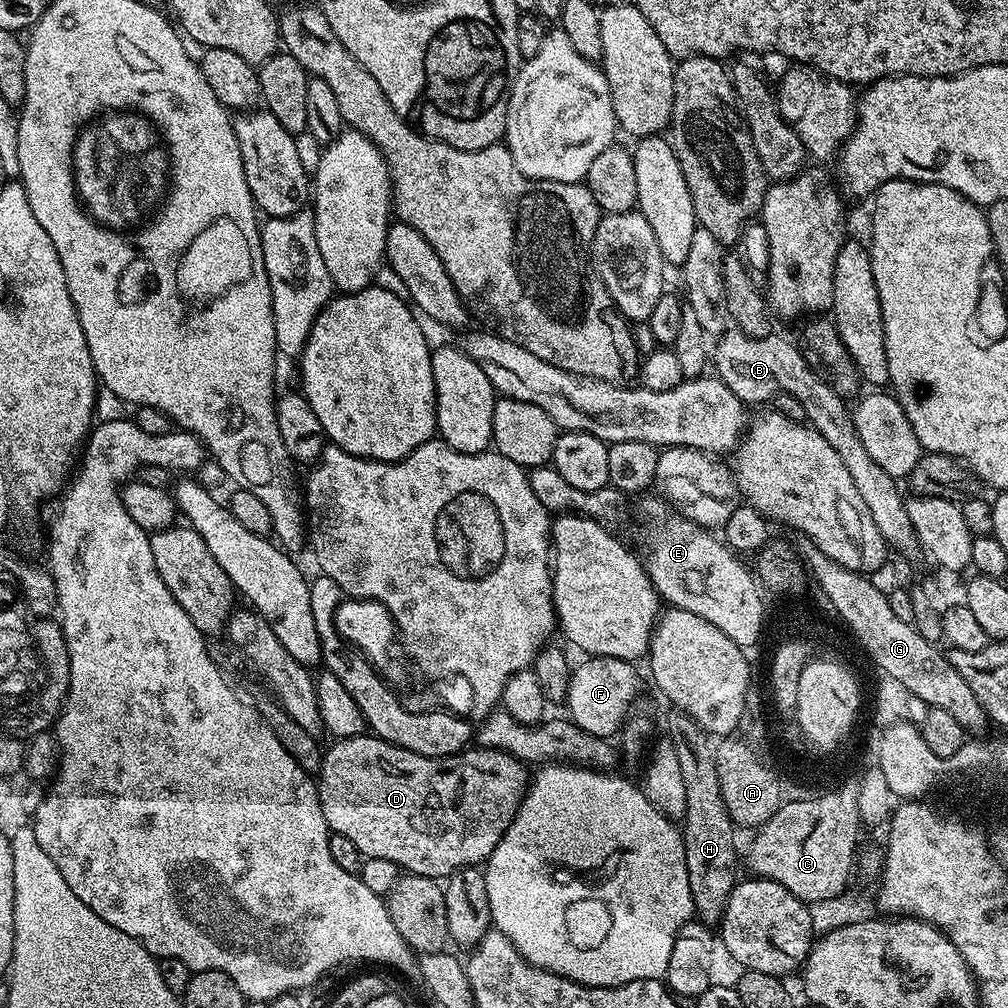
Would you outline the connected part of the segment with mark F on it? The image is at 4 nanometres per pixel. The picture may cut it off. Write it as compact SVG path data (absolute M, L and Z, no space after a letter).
M593 656L577 663L572 669L566 701L572 723L601 738L615 737L633 711L632 703L640 692L640 676L632 668L635 667L629 661L609 656Z

